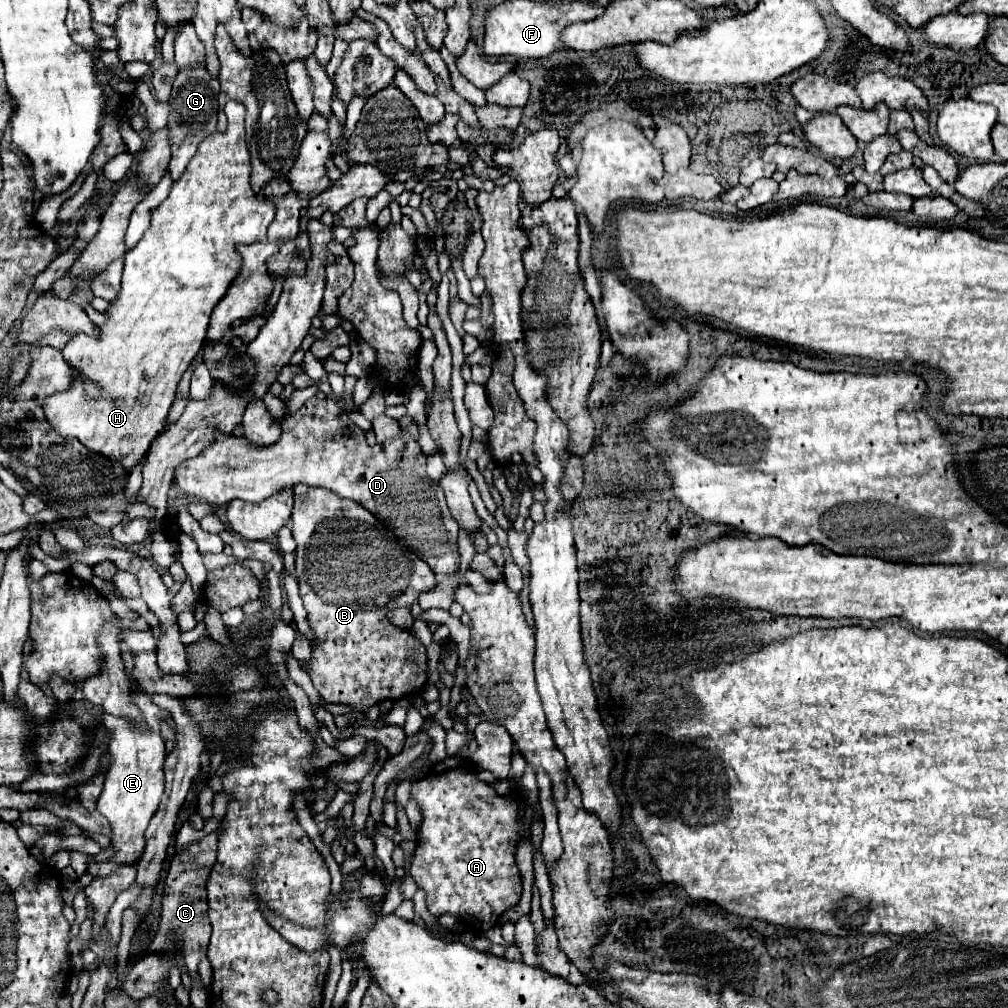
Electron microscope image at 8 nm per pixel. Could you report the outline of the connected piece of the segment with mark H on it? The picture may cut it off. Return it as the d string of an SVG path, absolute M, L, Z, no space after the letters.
M236 101L226 103L228 129L208 137L190 159L182 177L172 185L170 195L152 211L152 225L134 249L126 253L122 289L104 311L106 321L96 325L98 335L76 333L62 349L64 361L74 373L100 387L100 397L90 397L82 389L84 381L74 381L66 391L44 399L46 421L60 437L76 437L92 453L118 461L130 473L150 449L154 437L164 429L168 411L176 397L182 373L204 345L214 305L224 297L240 269L236 245L266 239L266 229L274 219L274 205L260 199L250 185L250 155L244 141L244 107Z

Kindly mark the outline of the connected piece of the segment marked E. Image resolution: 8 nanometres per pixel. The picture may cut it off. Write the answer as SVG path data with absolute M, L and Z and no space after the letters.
M134 687L134 691L136 691L136 703L138 703L138 707L142 709L142 713L144 713L144 717L146 717L148 729L138 729L138 727L134 727L132 723L128 723L128 721L122 719L122 717L104 715L104 725L106 725L106 729L110 731L110 747L108 747L108 753L110 753L110 757L112 757L112 767L110 767L110 771L106 773L104 791L102 791L102 795L98 797L98 805L96 805L96 809L98 809L98 811L110 821L110 825L112 825L110 837L112 837L112 851L114 851L114 855L110 857L110 861L116 863L116 865L120 865L120 867L122 867L122 865L134 865L134 863L142 857L142 851L144 851L144 845L146 845L146 841L144 841L144 831L146 831L150 819L154 817L154 813L156 813L156 809L158 809L158 803L160 803L160 797L162 797L162 793L164 793L164 771L162 771L162 767L164 767L166 751L164 751L164 741L162 741L162 737L160 737L160 725L158 725L158 723L162 721L162 711L160 711L154 703L150 703L150 699L148 699L146 693L138 691L136 687Z

